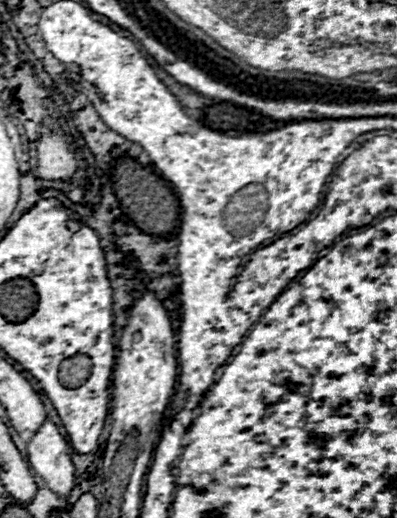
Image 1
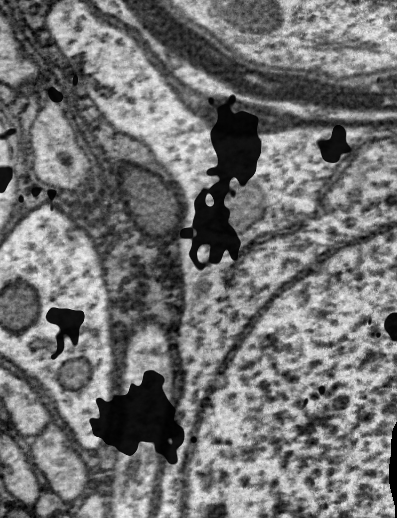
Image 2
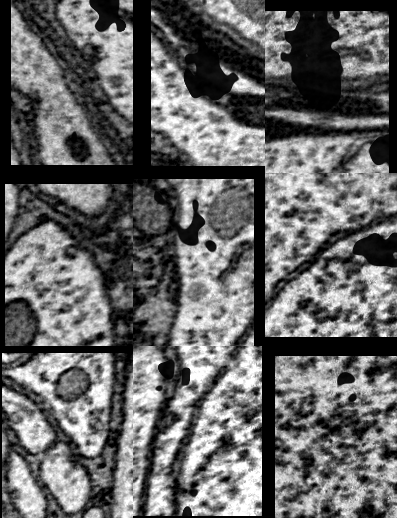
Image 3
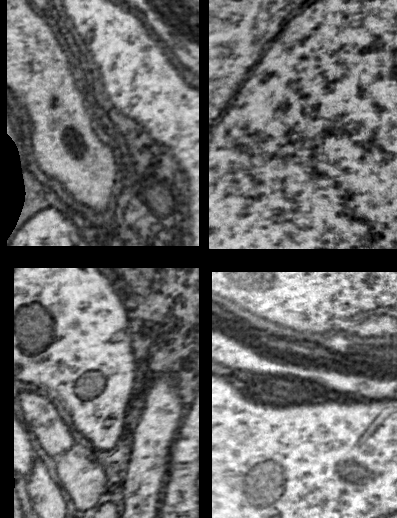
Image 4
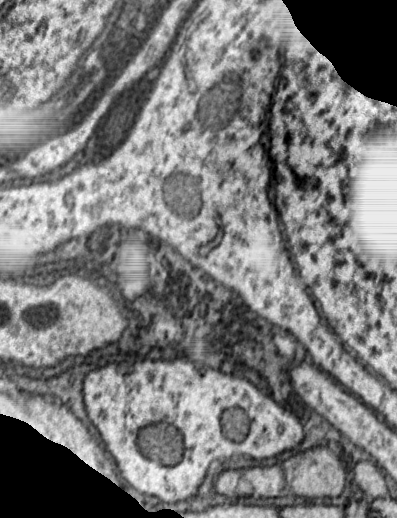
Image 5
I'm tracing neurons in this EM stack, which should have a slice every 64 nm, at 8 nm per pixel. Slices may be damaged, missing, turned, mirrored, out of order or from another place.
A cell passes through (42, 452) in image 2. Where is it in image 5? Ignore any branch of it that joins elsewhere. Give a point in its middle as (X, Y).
(319, 472)

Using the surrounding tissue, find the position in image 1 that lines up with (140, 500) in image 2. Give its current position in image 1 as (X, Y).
(130, 498)

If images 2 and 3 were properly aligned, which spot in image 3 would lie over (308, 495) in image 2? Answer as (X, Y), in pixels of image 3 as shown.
(316, 502)

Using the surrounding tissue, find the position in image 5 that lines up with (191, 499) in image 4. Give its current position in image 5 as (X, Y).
(392, 398)

